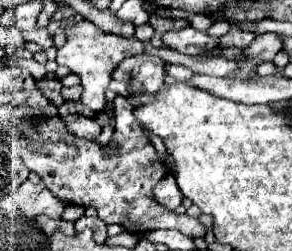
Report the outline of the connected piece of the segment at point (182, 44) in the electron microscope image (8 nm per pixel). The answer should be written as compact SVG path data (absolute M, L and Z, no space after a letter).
M188 26L188 28L176 30L176 32L166 32L162 36L162 44L176 52L194 56L212 51L218 46L218 40Z

